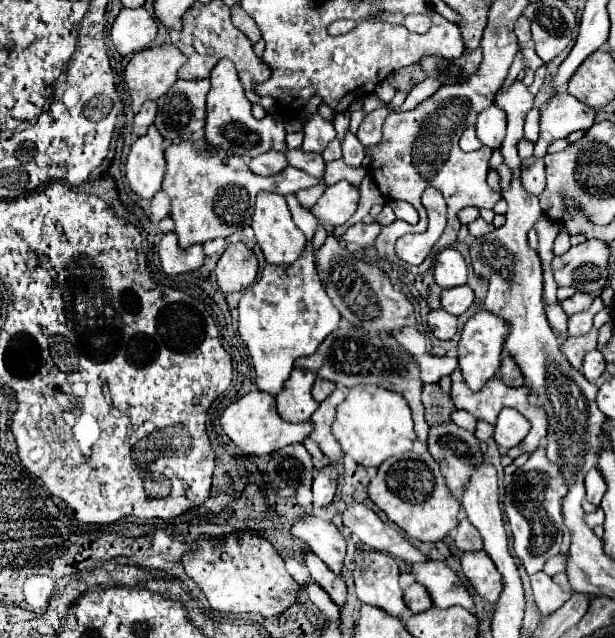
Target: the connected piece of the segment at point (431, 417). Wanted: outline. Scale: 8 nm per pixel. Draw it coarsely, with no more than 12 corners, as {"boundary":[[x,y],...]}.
{"boundary":[[424,385],[422,405],[428,425],[450,423],[456,409],[436,385]]}

